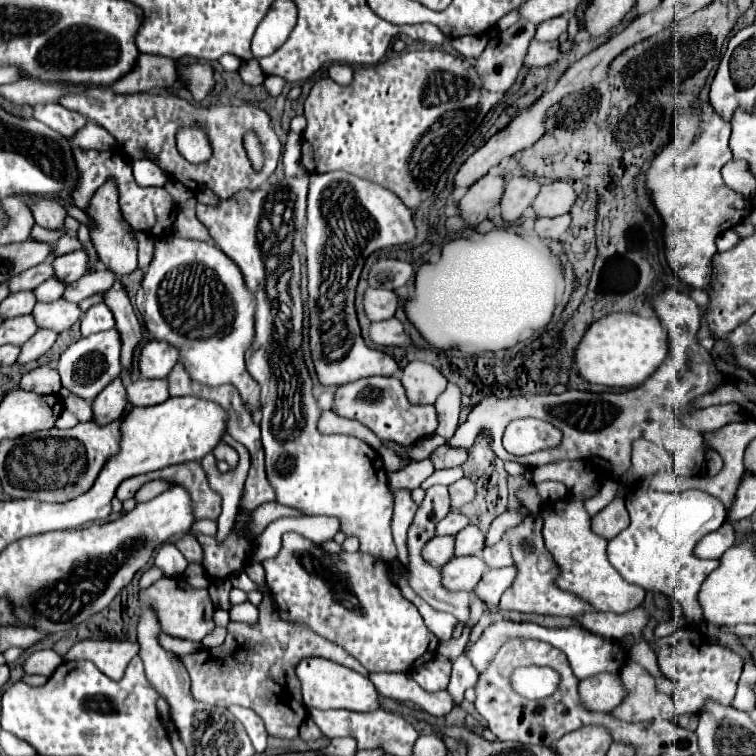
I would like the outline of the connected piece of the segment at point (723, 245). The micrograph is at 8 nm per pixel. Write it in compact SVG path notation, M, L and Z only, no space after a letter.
M727 230L727 232L725 232L725 234L721 234L721 238L717 240L717 252L725 252L725 250L733 248L737 242L739 242L737 234L735 234L735 232L731 232L731 230Z

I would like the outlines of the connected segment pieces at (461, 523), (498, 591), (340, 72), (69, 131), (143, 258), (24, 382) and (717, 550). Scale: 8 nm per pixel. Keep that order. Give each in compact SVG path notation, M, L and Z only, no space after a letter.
M449 512L439 524L437 524L437 536L449 536L459 534L465 526L469 526L469 518L461 512Z
M515 566L487 570L485 576L481 578L481 584L477 584L477 588L473 590L473 594L479 596L485 604L499 604L501 594L513 584L515 576L517 576Z
M333 64L329 68L329 76L337 82L337 84L349 84L353 80L353 70L347 64Z
M35 104L31 108L33 108L33 118L41 120L55 132L61 132L65 138L71 138L87 122L87 118L81 116L79 112L67 110L59 104Z
M137 232L139 238L139 268L147 268L149 260L153 258L153 240L149 238L149 234Z
M41 366L21 378L21 388L33 392L59 392L61 388L59 372L51 366Z
M723 524L719 530L707 534L695 548L695 556L699 558L711 558L717 560L723 556L723 552L729 548L729 544L733 544L733 526L731 524Z

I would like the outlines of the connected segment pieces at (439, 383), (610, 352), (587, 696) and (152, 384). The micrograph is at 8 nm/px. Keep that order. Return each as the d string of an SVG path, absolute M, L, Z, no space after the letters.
M413 360L403 368L401 382L413 404L433 404L447 386L447 378L433 364L421 360Z
M611 314L589 326L575 350L579 374L591 384L613 388L635 388L645 382L667 358L671 338L659 318L641 318L637 314Z
M603 672L581 680L579 692L585 702L585 708L603 710L603 712L611 712L627 696L627 688L617 672Z
M135 380L127 384L127 396L133 406L155 406L169 398L169 382L167 380Z

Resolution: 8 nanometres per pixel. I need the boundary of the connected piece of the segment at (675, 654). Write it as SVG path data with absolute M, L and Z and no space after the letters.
M679 628L667 638L655 640L659 668L675 684L675 710L677 714L699 712L707 698L713 698L721 704L731 704L737 690L737 680L743 670L743 662L735 652L729 652L721 646L685 646L685 628Z

